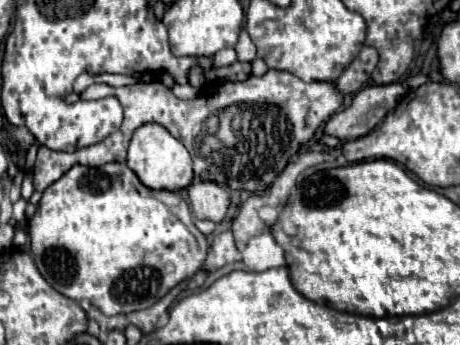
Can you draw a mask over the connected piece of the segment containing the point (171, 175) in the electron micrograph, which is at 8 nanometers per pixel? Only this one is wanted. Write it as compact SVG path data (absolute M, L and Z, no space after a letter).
M147 122L133 132L127 154L127 166L151 190L181 190L187 188L193 180L191 156L187 148L177 138L173 138L161 124L155 122Z

